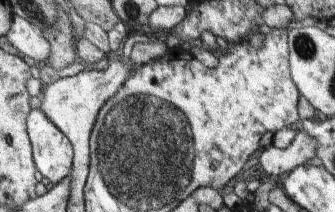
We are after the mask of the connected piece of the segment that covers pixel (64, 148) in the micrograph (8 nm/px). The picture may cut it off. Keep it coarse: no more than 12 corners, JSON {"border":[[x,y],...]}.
{"border":[[40,109],[25,124],[36,170],[51,184],[72,169],[71,140]]}

